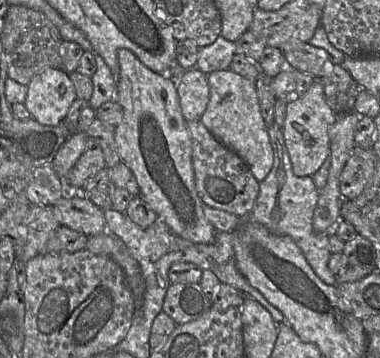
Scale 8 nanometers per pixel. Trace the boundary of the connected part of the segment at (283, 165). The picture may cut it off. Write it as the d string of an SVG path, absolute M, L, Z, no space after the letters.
M274 123L268 126L268 134L274 153L273 167L267 177L259 182L259 194L250 214L244 218L259 223L271 233L290 237L301 249L315 274L327 285L336 285L336 276L328 268L331 255L329 233L319 234L313 229L313 215L320 191L312 176L298 177L293 173L289 152L285 145L282 128Z

